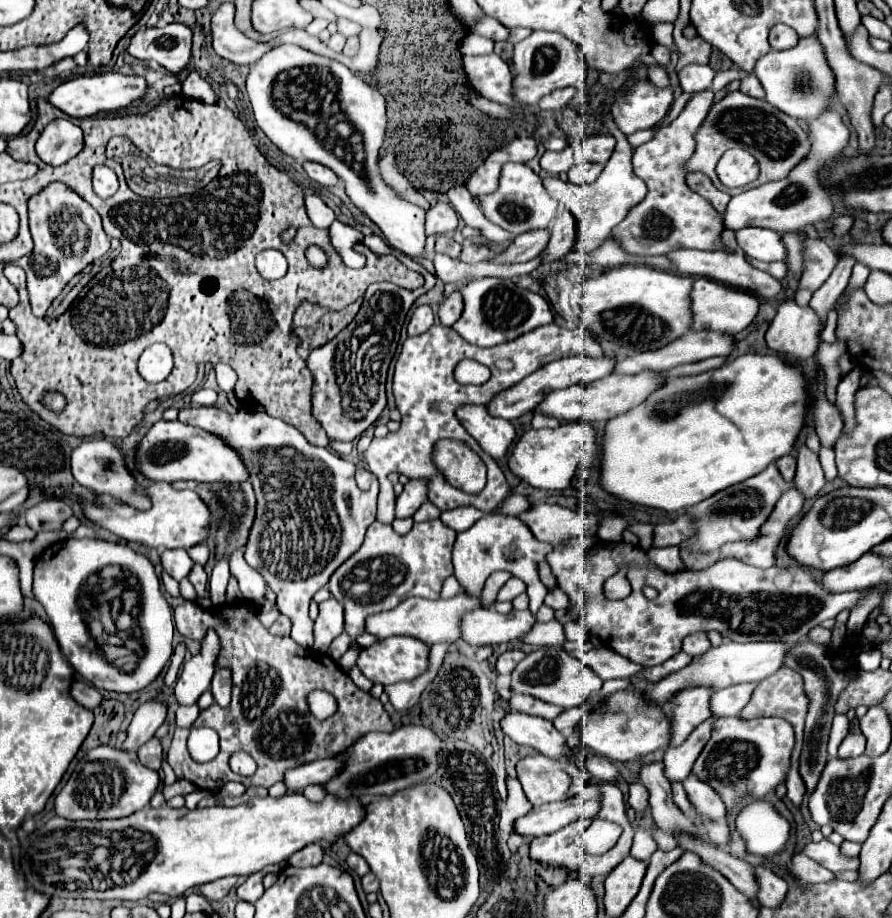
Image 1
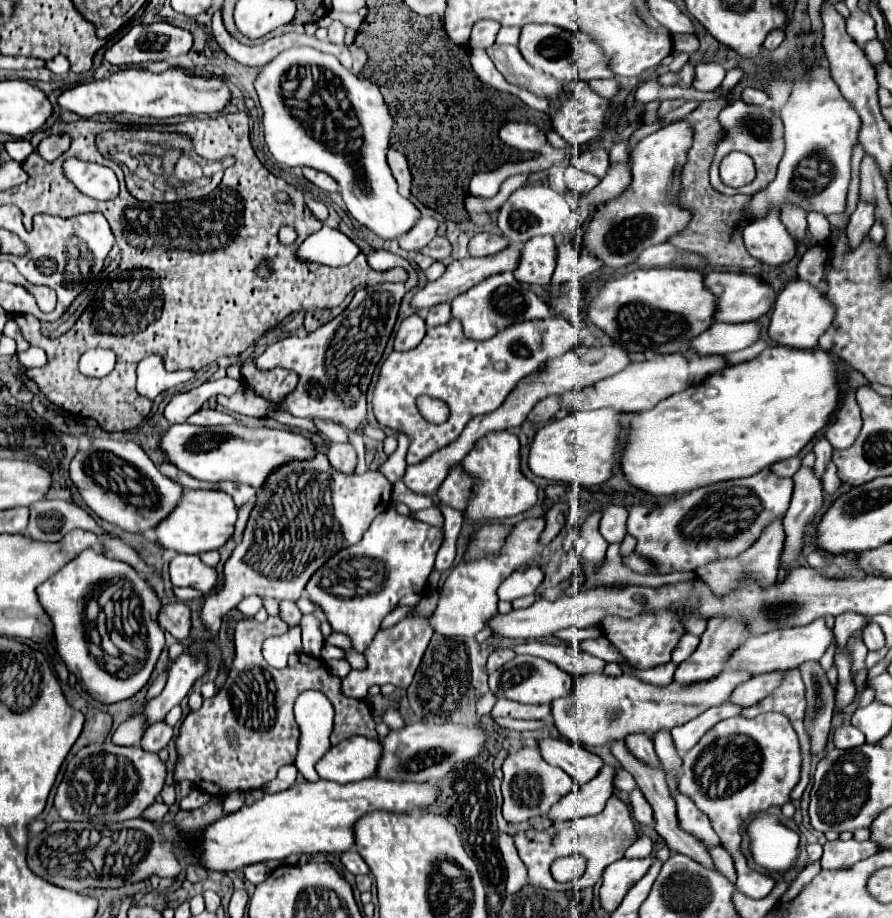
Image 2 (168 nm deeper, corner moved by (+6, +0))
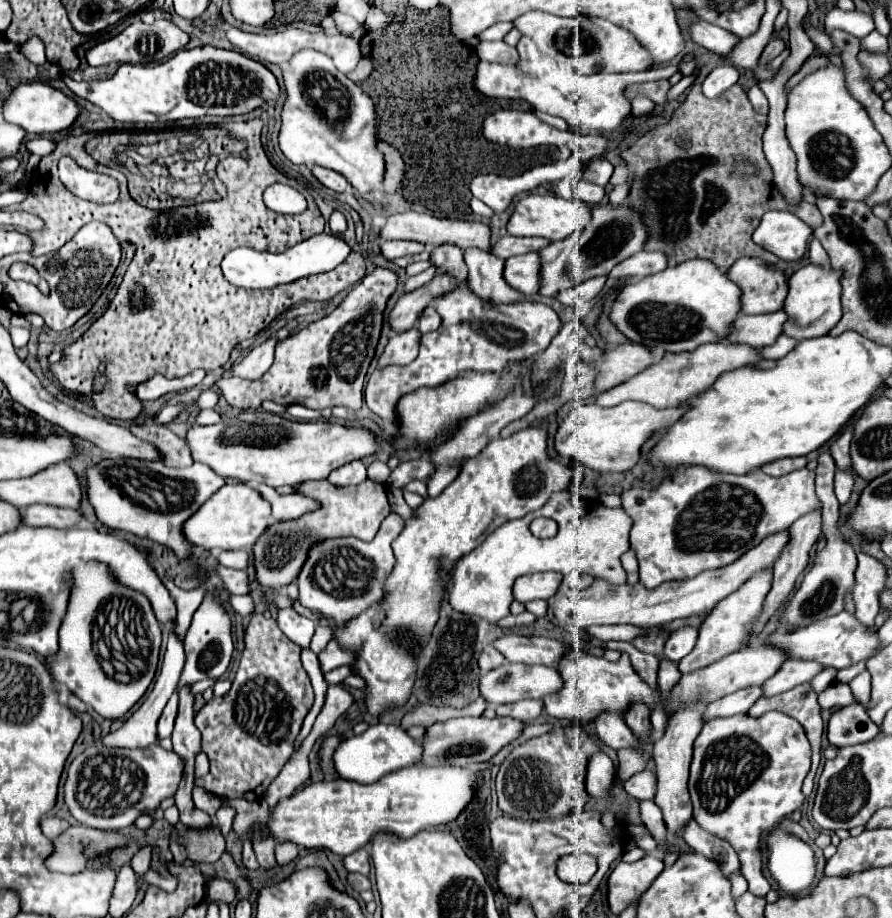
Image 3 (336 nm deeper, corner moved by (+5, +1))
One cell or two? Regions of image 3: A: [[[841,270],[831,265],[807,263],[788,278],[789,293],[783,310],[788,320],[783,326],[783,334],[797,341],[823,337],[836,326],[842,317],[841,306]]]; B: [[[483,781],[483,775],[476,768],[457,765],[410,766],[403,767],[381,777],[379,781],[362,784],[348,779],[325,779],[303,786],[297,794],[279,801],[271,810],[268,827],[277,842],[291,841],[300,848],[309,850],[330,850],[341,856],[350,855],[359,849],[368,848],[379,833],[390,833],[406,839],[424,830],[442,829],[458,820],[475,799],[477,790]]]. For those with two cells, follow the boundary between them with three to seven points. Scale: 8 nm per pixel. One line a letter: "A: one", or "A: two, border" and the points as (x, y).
A: one
B: one

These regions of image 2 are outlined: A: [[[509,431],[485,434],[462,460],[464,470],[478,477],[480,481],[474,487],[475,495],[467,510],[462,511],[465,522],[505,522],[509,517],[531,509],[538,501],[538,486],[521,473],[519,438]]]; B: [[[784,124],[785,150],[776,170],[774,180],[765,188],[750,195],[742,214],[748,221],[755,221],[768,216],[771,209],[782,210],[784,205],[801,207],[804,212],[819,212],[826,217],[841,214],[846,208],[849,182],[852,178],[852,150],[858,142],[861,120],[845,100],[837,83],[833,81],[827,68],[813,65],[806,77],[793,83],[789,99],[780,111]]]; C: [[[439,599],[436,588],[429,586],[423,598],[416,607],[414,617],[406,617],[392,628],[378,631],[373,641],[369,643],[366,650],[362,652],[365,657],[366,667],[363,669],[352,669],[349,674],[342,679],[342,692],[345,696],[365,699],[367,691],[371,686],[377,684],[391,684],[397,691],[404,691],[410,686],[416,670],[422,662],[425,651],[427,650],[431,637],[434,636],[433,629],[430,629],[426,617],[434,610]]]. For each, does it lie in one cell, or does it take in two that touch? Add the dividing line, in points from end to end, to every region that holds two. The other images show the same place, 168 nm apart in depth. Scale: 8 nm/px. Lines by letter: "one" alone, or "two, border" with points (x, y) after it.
A: one
B: one
C: one

